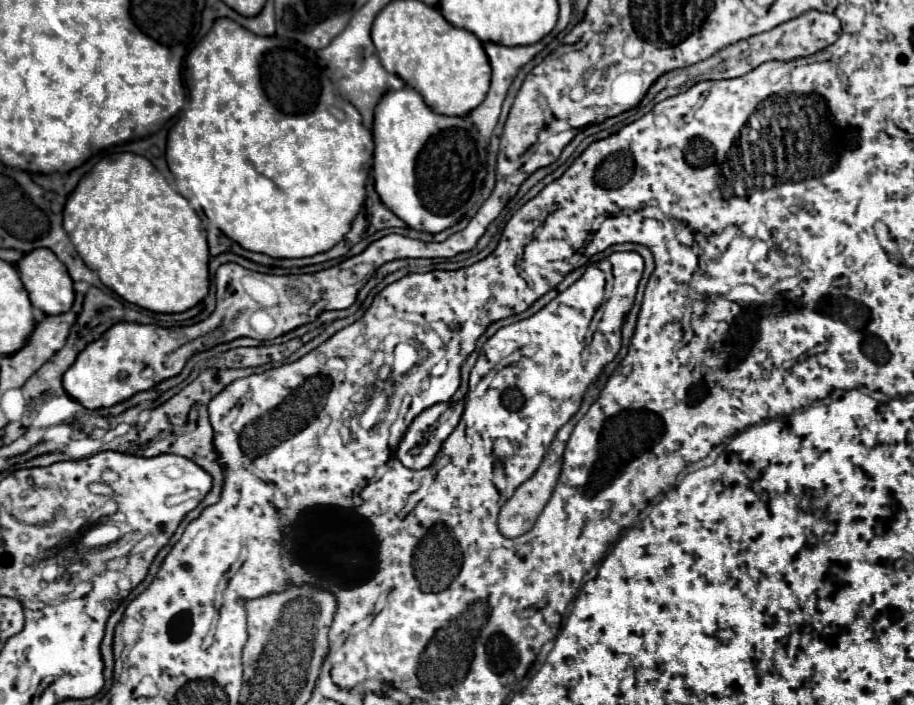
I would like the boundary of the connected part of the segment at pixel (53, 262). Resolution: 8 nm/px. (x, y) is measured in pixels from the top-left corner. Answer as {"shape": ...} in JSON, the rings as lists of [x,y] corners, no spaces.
{"shape":[[[36,248],[34,252],[24,254],[24,258],[16,266],[18,266],[22,284],[28,290],[28,296],[30,296],[30,302],[34,308],[42,310],[44,314],[62,314],[72,308],[72,302],[74,302],[72,278],[68,276],[66,266],[54,256],[52,250]]]}

